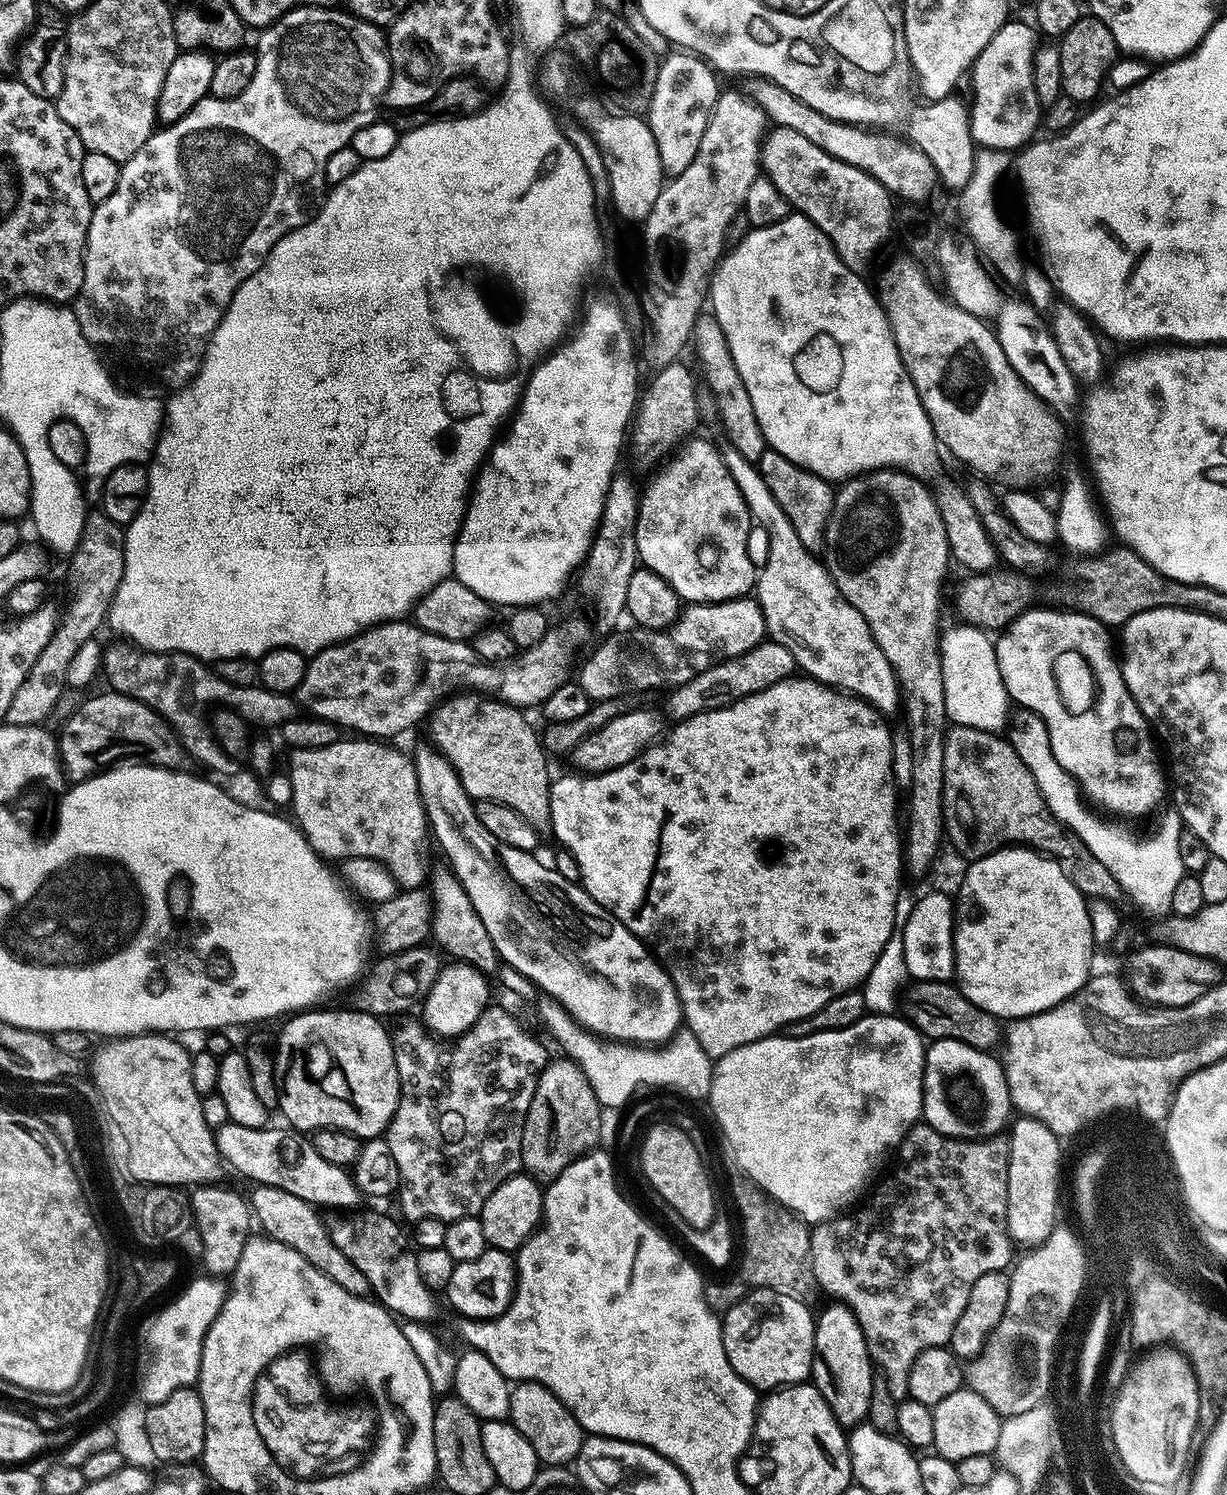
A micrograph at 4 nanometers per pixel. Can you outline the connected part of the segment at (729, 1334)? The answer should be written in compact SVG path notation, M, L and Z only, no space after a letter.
M756 1290L745 1295L729 1312L723 1313L724 1349L730 1366L757 1390L775 1390L787 1384L802 1384L811 1377L812 1358L816 1346L816 1322L813 1309L798 1298L778 1294L778 1290Z

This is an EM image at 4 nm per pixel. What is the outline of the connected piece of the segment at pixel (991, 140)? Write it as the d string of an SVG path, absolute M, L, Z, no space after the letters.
M1016 18L1009 19L998 34L986 42L986 50L978 54L970 69L972 113L968 116L967 131L980 148L997 148L999 152L1011 153L1025 147L1037 135L1036 127L1041 127L1042 105L1035 96L1032 73L1038 32L1028 24Z

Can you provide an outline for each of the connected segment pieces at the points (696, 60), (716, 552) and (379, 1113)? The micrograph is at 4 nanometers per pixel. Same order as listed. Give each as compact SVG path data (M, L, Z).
M672 50L659 61L655 69L656 82L652 85L652 98L648 101L646 119L650 130L654 134L654 142L658 142L658 158L662 162L665 173L669 177L676 177L690 165L698 146L701 145L702 134L706 134L708 119L712 108L716 105L716 97L720 95L721 85L716 85L717 73L699 56L683 50Z
M697 438L685 439L683 443L659 465L659 467L661 466L660 473L658 473L648 485L646 483L643 485L640 494L638 522L636 523L636 554L639 563L654 574L661 576L661 578L679 594L681 601L691 602L693 604L717 604L723 600L747 597L756 587L758 564L757 561L756 564L752 561L752 556L748 553L748 535L751 534L752 528L754 529L754 521L750 510L746 506L746 502L742 498L742 490L738 490L734 478L730 478L730 470L726 470L726 462L722 462L719 447L717 447L715 443L712 445L708 440L696 439Z
M305 1010L291 1018L283 1021L284 1029L276 1040L276 1052L274 1051L274 1063L276 1066L276 1086L280 1089L278 1101L278 1112L285 1116L287 1123L295 1131L301 1134L319 1132L321 1129L336 1129L342 1132L349 1132L362 1142L375 1140L383 1137L388 1130L388 1124L394 1118L398 1098L400 1097L400 1079L398 1078L398 1066L394 1062L394 1046L389 1029L384 1029L385 1021L378 1016L371 1016L368 1012L320 1012L324 1010Z

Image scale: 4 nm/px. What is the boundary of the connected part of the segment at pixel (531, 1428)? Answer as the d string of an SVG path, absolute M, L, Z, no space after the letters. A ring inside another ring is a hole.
M525 1380L511 1389L507 1419L520 1431L522 1438L534 1446L534 1454L538 1454L544 1466L571 1465L586 1439L586 1433L572 1411L547 1386L537 1384L535 1380Z

